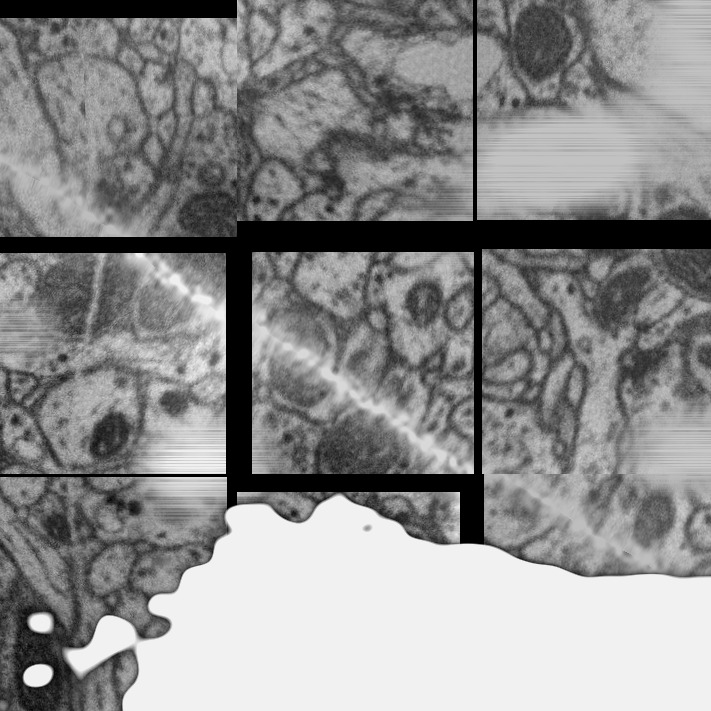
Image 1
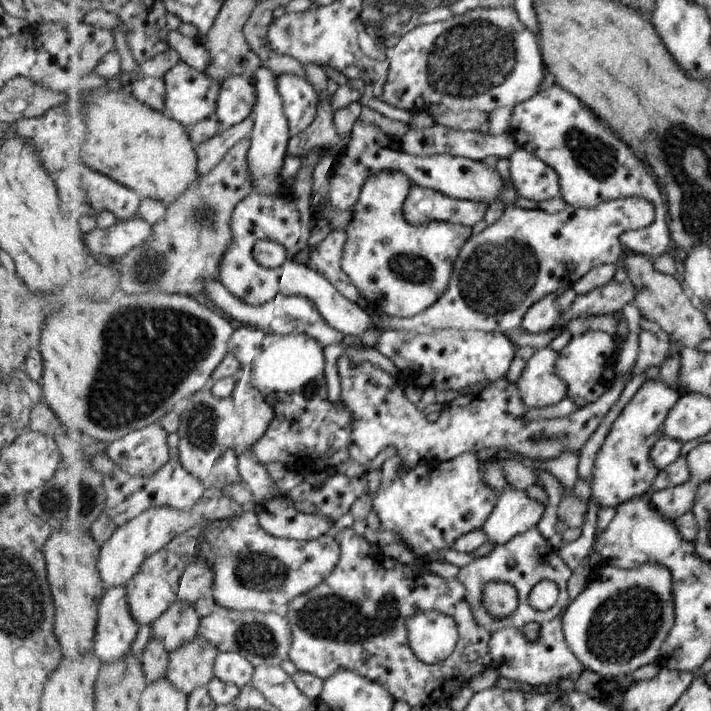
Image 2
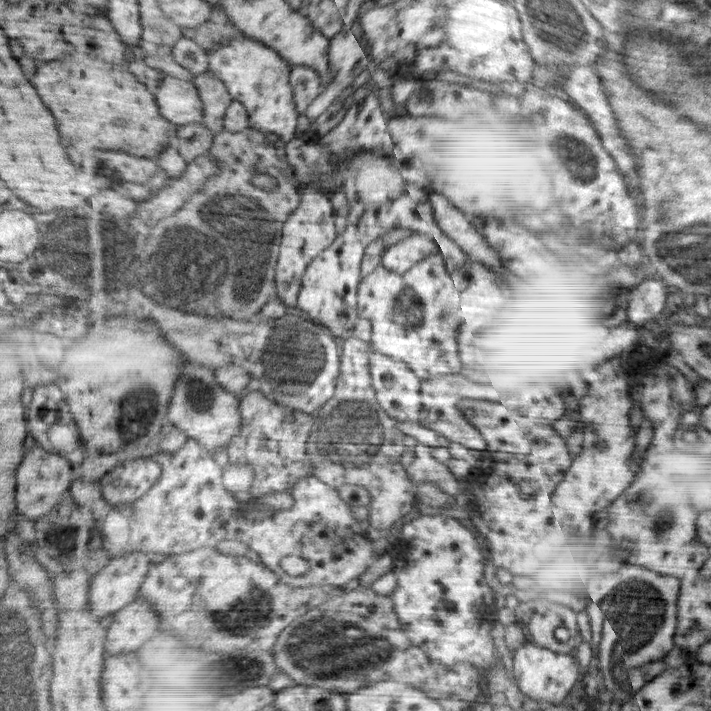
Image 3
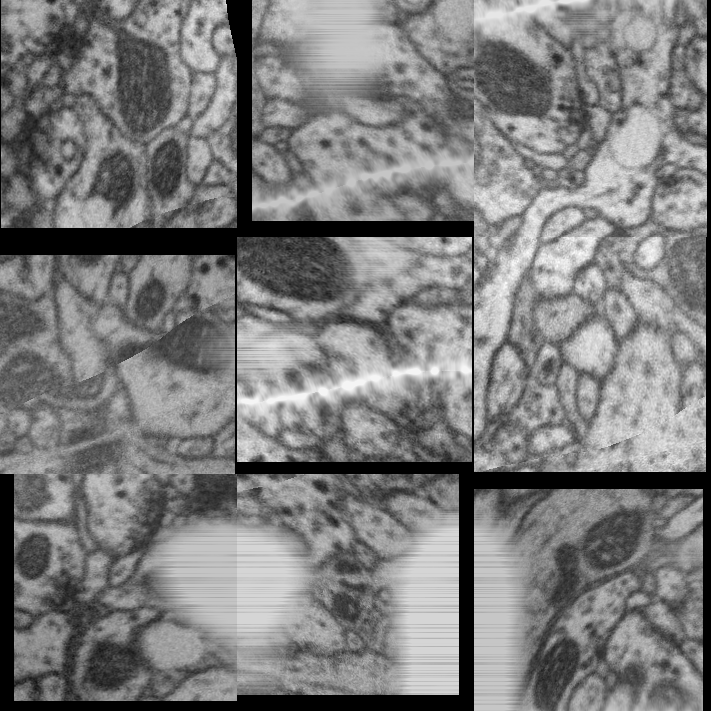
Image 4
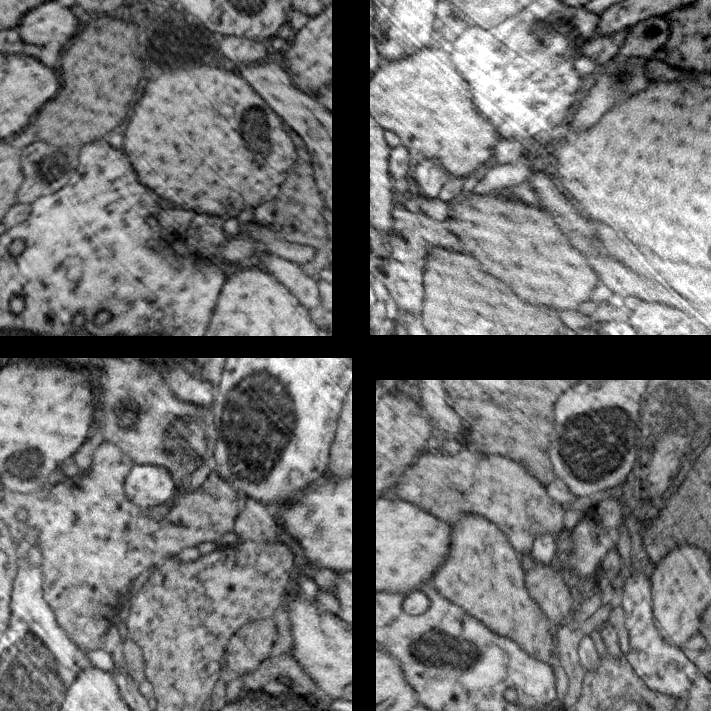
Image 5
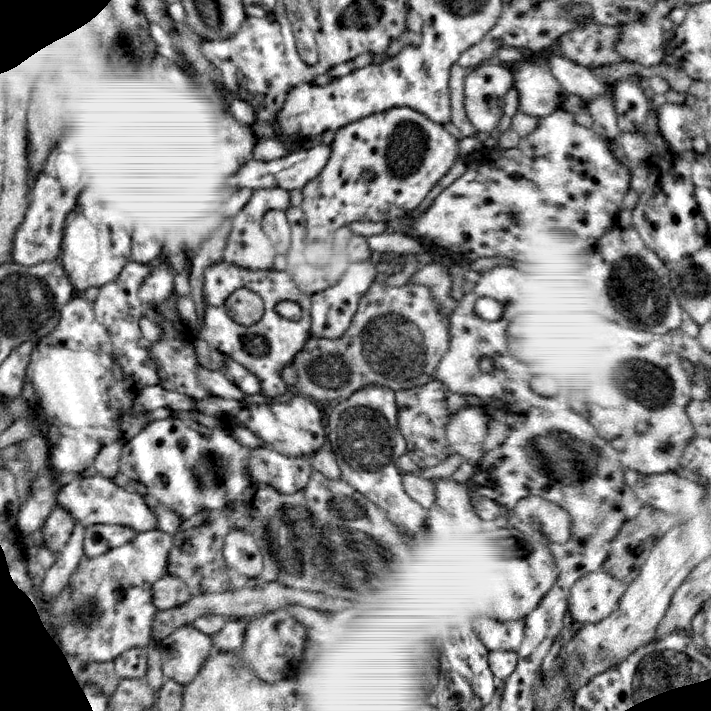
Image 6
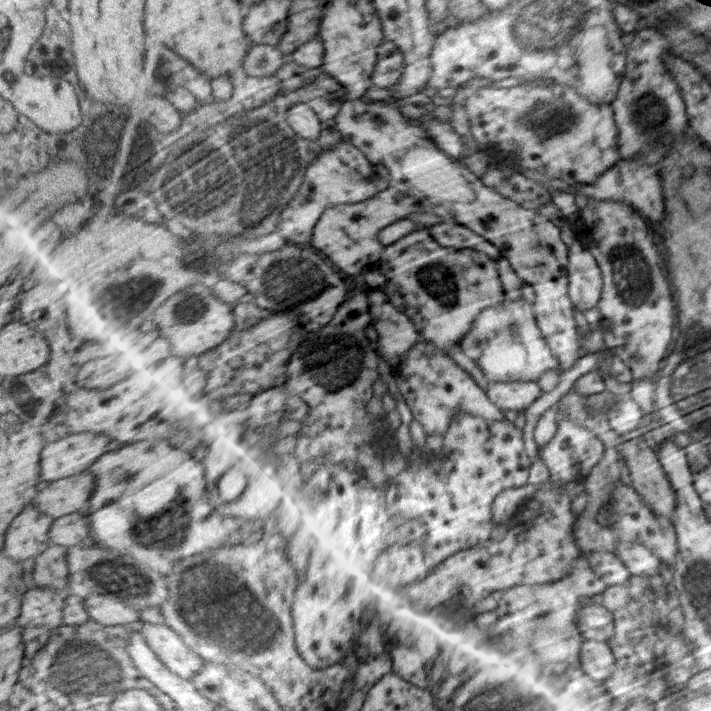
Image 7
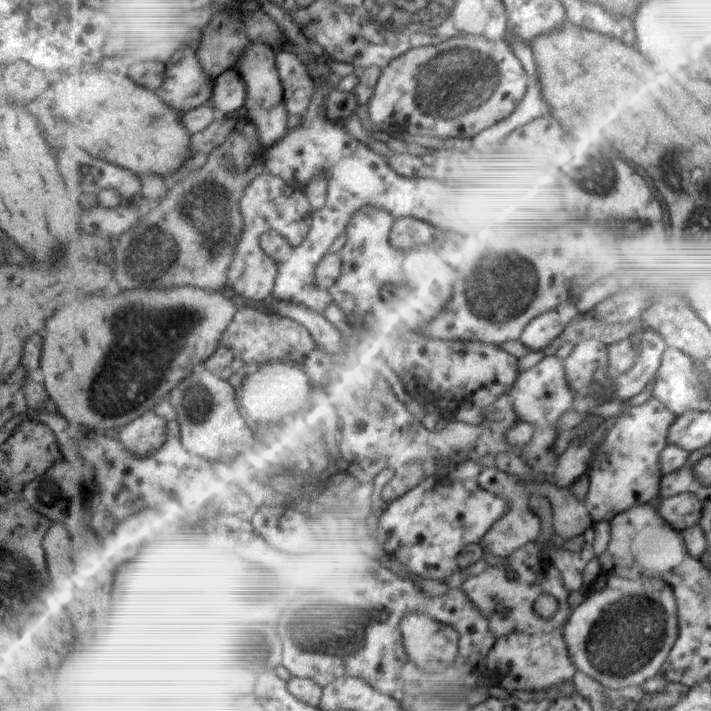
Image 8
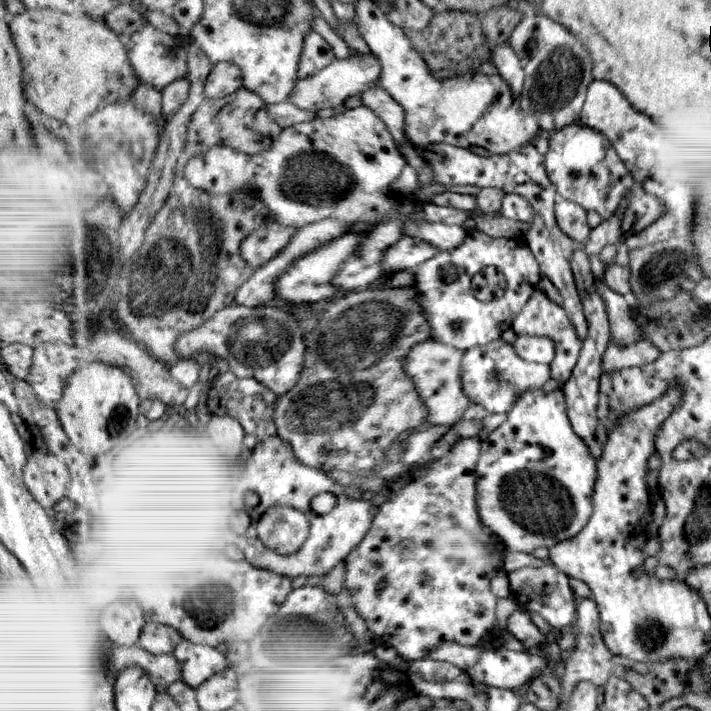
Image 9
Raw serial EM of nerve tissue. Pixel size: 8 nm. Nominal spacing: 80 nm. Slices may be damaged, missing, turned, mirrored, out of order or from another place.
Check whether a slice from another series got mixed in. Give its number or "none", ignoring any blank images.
5

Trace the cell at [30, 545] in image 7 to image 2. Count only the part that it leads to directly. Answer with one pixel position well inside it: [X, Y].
[117, 627]

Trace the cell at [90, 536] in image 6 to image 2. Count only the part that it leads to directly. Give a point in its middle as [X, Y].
[300, 100]

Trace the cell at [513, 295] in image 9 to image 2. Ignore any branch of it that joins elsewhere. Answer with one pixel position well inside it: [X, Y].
[403, 268]

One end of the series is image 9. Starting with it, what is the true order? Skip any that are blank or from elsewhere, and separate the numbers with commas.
9, 6, 1, 3, 7, 4, 8, 2

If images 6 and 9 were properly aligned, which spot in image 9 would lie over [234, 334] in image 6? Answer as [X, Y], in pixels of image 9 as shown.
[468, 262]

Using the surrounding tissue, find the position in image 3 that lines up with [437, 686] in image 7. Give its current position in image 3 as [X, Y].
[578, 650]

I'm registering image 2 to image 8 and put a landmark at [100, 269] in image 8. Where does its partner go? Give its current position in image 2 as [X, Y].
[99, 282]

